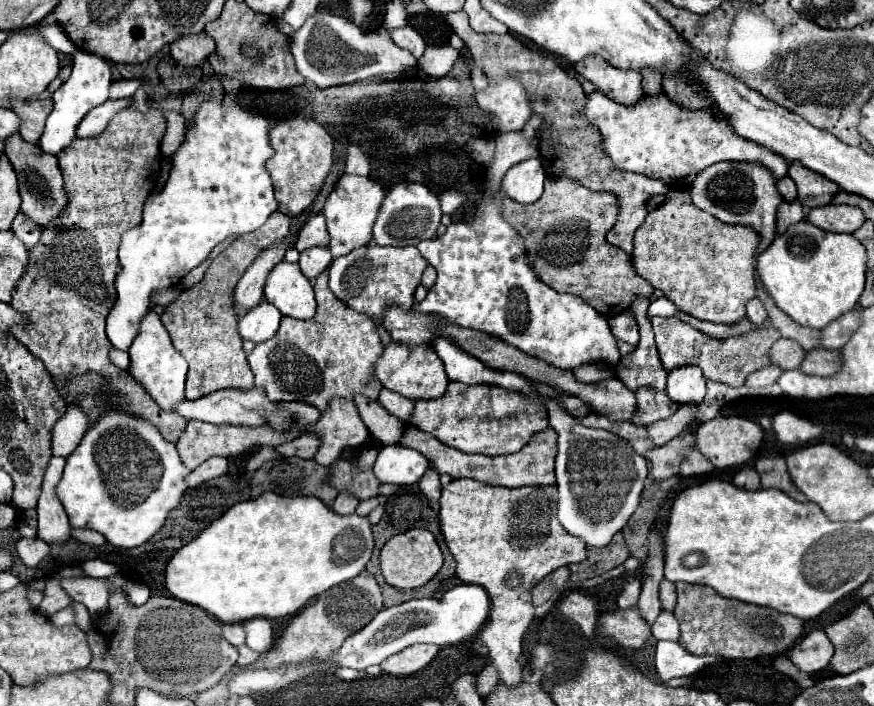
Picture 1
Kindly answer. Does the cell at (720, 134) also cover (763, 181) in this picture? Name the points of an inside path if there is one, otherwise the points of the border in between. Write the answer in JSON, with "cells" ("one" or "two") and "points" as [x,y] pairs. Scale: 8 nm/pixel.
{"cells":"two","points":[[692,184],[701,171],[723,161],[761,164],[764,168],[767,168],[767,171],[772,173],[772,176],[777,181]]}

